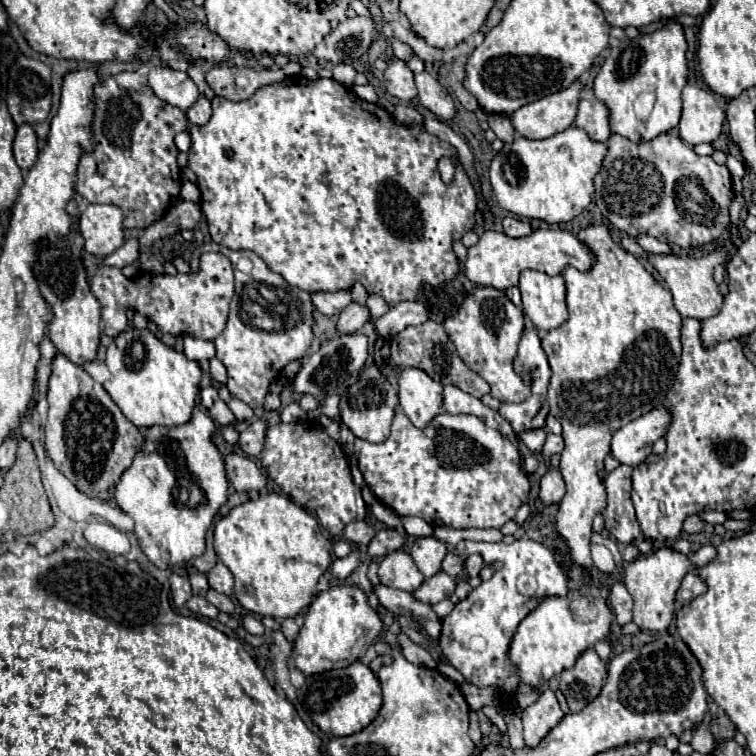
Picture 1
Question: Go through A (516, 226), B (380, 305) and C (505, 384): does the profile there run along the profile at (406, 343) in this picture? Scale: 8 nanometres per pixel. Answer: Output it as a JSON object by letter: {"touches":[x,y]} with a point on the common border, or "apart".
{"A":"apart","B":"apart","C":{"touches":[462,360]}}

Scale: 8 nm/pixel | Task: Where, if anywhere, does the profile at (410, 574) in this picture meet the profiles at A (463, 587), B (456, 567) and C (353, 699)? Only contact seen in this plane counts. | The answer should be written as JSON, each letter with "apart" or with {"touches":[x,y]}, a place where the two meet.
{"A":"apart","B":"apart","C":"apart"}

